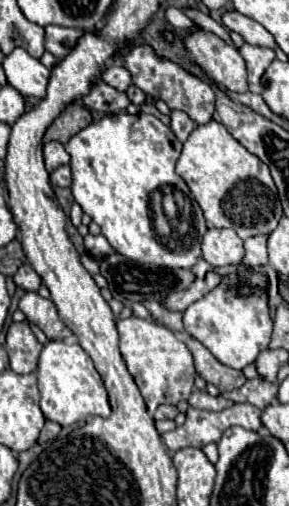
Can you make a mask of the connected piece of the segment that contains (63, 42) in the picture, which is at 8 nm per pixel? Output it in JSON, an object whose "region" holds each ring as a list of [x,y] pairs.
{"region":[[[47,25],[45,27],[45,49],[49,53],[53,53],[57,59],[61,59],[75,47],[75,41],[83,33],[85,31],[67,29],[67,27],[59,27],[59,25]]]}

